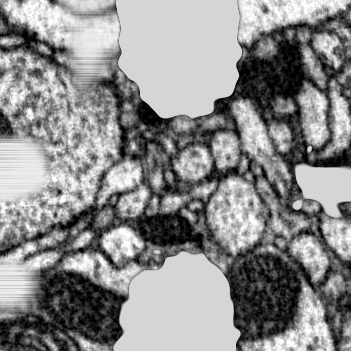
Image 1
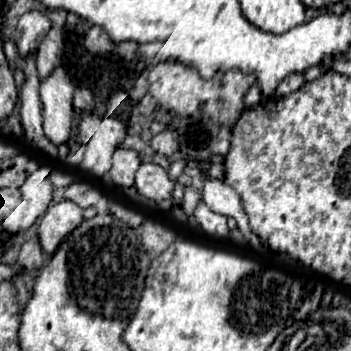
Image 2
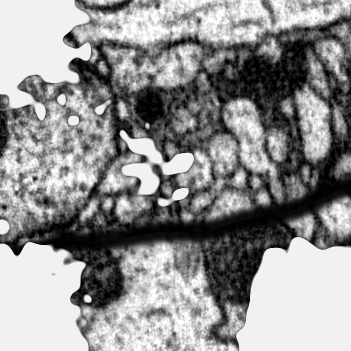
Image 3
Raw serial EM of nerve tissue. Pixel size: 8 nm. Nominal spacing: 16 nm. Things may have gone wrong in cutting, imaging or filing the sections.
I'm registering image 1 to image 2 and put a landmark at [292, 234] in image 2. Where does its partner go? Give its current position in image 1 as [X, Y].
[48, 211]

